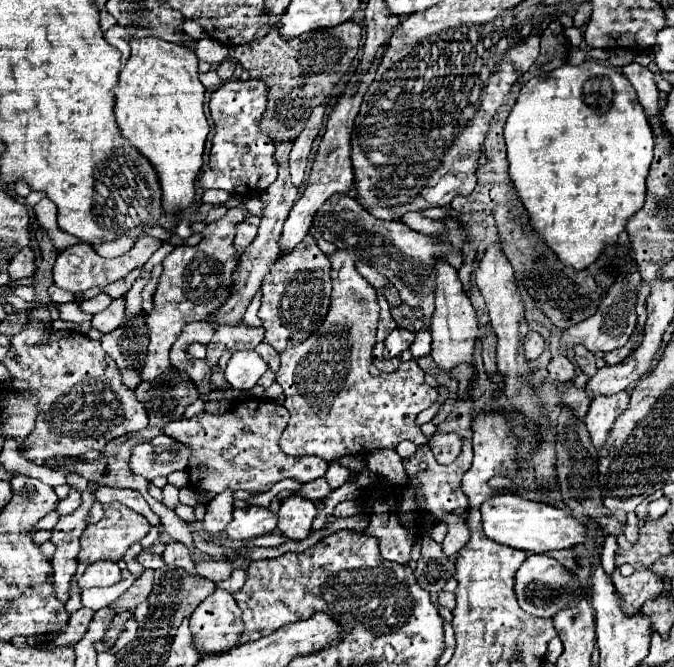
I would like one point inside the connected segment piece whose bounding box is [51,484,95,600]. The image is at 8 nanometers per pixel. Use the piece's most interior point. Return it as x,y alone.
66,534

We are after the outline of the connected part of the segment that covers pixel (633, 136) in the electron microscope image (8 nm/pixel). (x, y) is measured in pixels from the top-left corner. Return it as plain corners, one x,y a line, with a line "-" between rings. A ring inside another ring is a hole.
585,60
579,66
571,66
565,64
557,70
553,70
547,78
533,78
529,80
521,92
519,98
513,106
513,110
507,116
505,122
505,142
507,142
507,160
509,160
509,178
525,206
525,210
529,212
529,220
533,230
537,232
537,236
547,244
549,250
553,250
557,254
557,258
565,264
571,266
573,270
585,270
587,266
591,266
609,244
617,244
619,234
625,230
627,218
631,218
637,210
643,208
645,202
645,194
647,194
647,174
649,174
649,166
653,160
653,130
649,126
649,120
645,120
645,112
641,112
641,104
637,104
637,98
633,96
633,88
629,88
629,82
625,82
625,76
619,76
619,72
611,66
603,66
595,60

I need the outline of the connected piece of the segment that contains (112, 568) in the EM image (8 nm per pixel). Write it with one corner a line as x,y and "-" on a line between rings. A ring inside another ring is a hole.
97,562
97,564
91,564
77,582
81,590
93,588
93,586
113,586
121,582
121,570
115,562

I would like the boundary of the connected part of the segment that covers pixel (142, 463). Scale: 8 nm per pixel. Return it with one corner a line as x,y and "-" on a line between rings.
161,434
149,442
137,444
131,450
129,468
133,474
151,480
157,476
167,476
175,470
183,470
187,462
189,462
189,448

